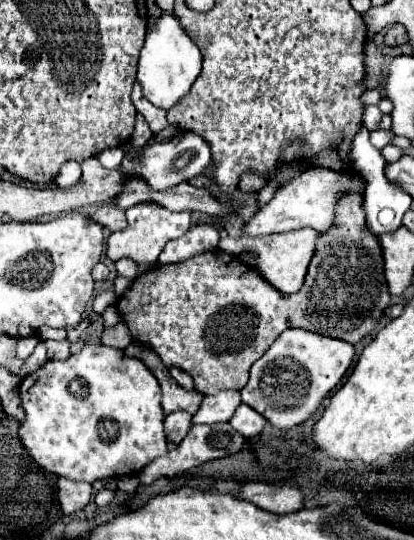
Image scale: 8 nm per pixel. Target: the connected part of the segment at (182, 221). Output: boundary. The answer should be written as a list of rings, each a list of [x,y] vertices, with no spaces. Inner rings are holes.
[[[138,203],[124,211],[128,219],[128,227],[124,231],[116,231],[106,241],[106,255],[112,261],[118,261],[122,257],[128,257],[136,263],[154,263],[158,261],[158,255],[162,247],[180,235],[184,235],[190,229],[190,211],[186,213],[172,213],[156,203]]]

